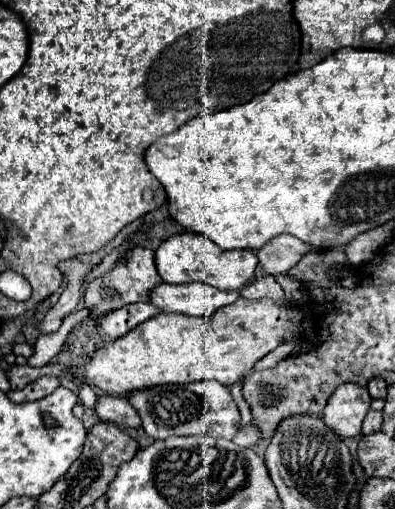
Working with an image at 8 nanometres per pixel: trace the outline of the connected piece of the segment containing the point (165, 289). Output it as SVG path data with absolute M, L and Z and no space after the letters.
M202 282L192 284L158 284L150 292L150 304L162 312L178 312L186 316L210 316L218 308L240 298L238 290L216 290Z

